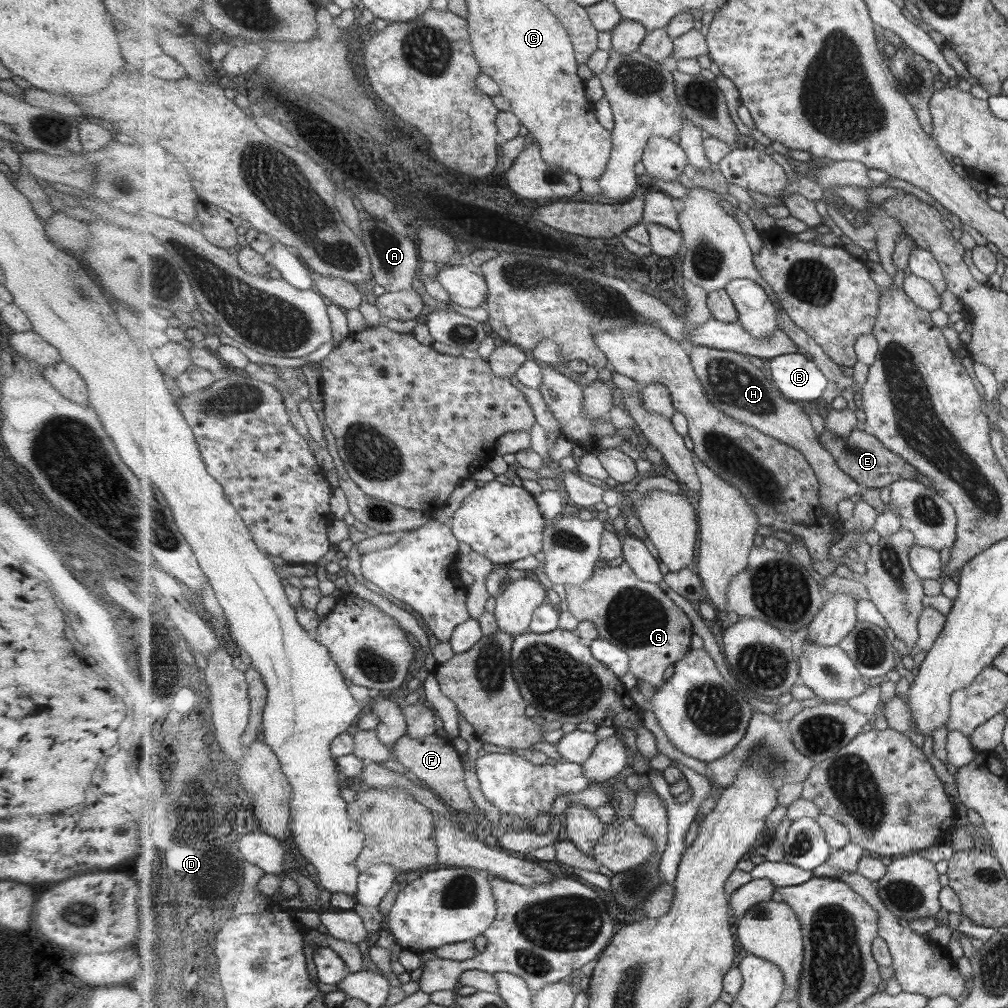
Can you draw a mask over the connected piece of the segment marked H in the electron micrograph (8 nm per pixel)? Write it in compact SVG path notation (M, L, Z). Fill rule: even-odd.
M697 345L690 346L688 351L706 393L718 409L745 424L757 427L763 434L789 443L808 458L820 480L821 506L829 518L839 519L839 504L858 493L860 486L839 468L836 458L821 444L805 410L781 392L773 377L769 378L768 372L751 364L747 355Z

